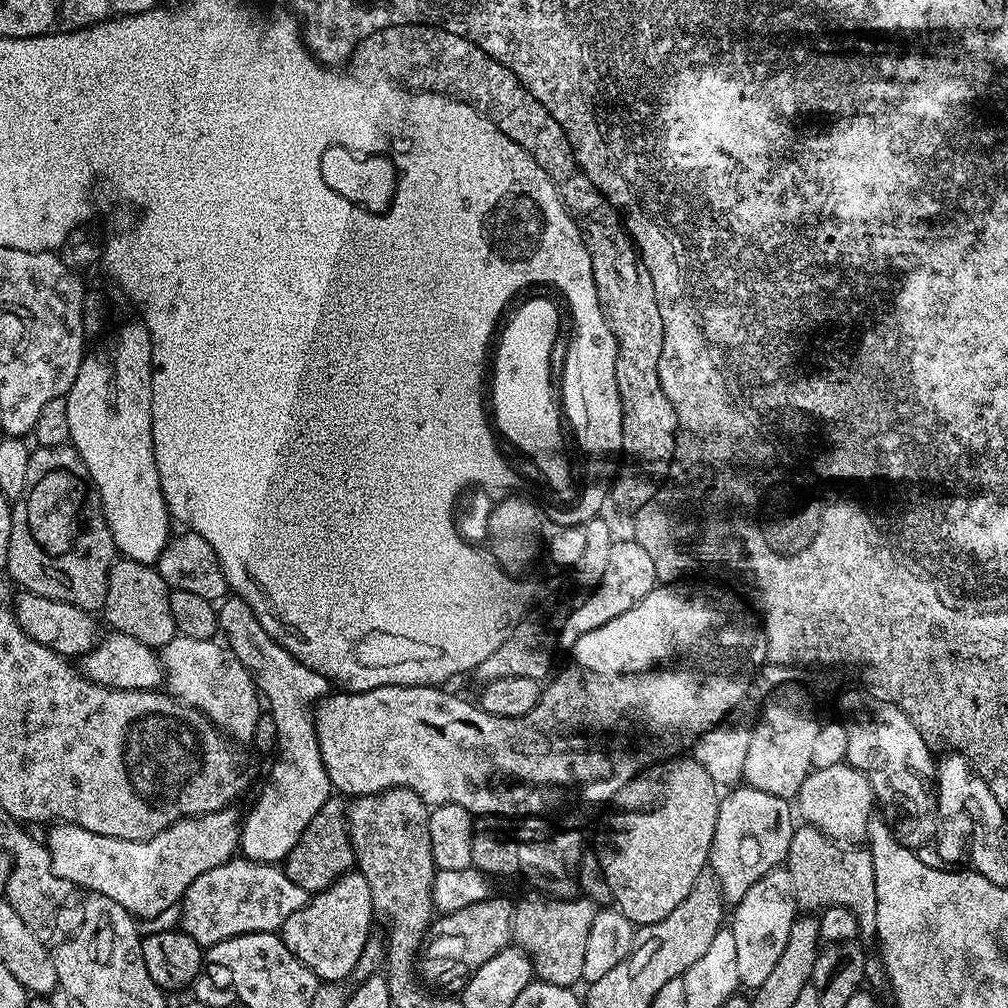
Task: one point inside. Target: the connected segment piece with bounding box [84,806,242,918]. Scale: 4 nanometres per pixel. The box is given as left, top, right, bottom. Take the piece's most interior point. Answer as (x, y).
(149, 877)

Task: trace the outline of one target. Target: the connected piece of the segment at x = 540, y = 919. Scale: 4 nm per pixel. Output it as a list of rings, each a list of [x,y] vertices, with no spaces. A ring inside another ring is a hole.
[[[532,894],[524,896],[514,908],[512,917],[512,938],[519,947],[534,957],[534,972],[545,984],[558,984],[563,988],[572,988],[584,980],[582,965],[586,963],[586,942],[590,938],[590,925],[598,911],[598,904],[587,900],[584,894],[575,898],[561,898],[547,894]]]

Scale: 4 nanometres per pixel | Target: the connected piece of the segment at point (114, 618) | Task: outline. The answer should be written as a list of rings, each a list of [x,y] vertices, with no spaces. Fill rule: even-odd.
[[[120,558],[108,571],[108,593],[102,616],[112,623],[115,631],[130,634],[130,638],[138,638],[138,642],[162,650],[178,635],[172,613],[172,593],[173,589],[153,565]]]

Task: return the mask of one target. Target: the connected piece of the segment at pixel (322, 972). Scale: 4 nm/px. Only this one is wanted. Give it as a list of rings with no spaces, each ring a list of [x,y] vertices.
[[[359,874],[341,876],[329,888],[315,893],[308,903],[286,918],[282,935],[286,946],[321,981],[344,980],[360,964],[372,932],[372,887]]]

